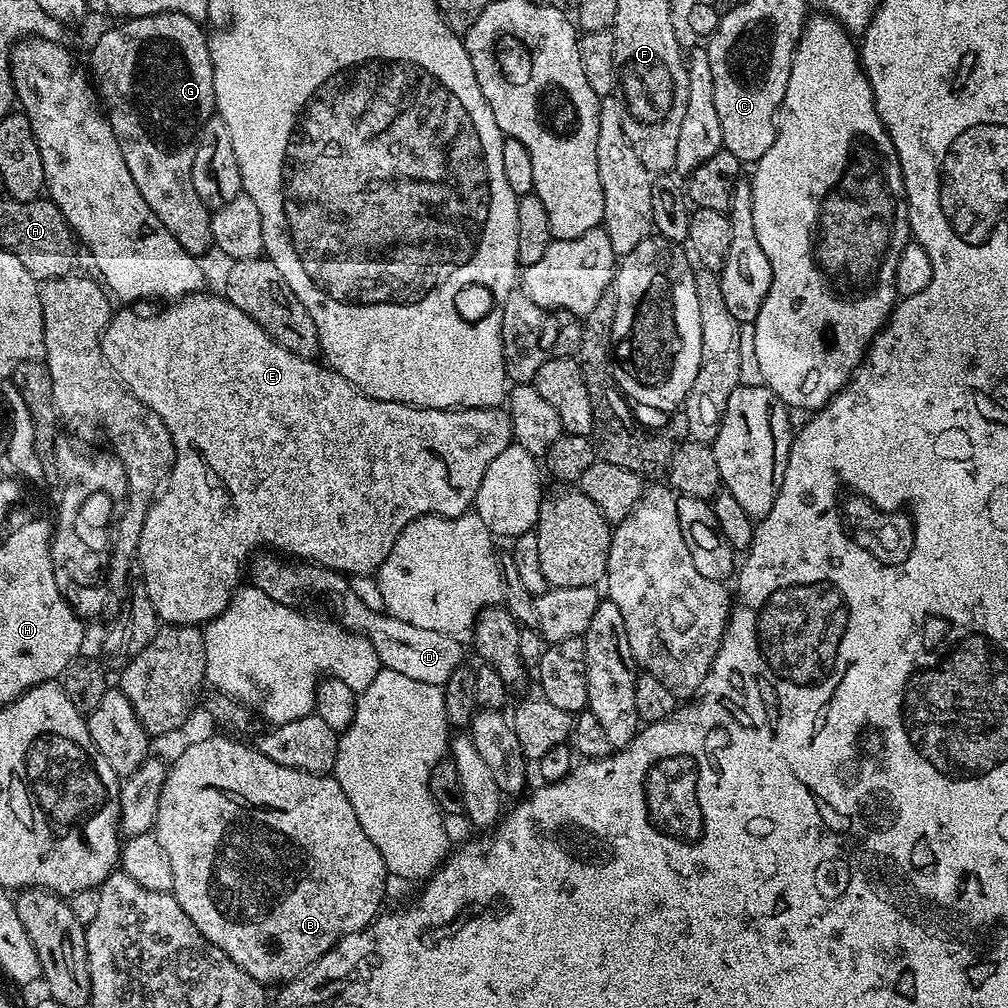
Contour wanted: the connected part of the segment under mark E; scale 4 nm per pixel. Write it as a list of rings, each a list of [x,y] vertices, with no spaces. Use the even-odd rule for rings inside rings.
[[[208,290],[192,293],[173,300],[161,312],[139,312],[139,307],[124,306],[113,311],[112,321],[106,326],[100,345],[104,357],[121,382],[143,404],[150,406],[166,422],[176,447],[176,464],[166,487],[153,500],[142,526],[142,538],[136,547],[140,568],[144,571],[142,582],[150,590],[154,610],[165,625],[207,625],[228,609],[234,593],[241,587],[240,575],[245,575],[250,557],[261,546],[267,546],[280,554],[287,554],[300,562],[311,562],[343,572],[352,578],[368,578],[379,572],[386,554],[394,546],[398,534],[419,516],[462,516],[475,505],[478,486],[482,486],[482,474],[498,454],[513,443],[512,423],[503,407],[494,408],[415,408],[413,404],[399,404],[389,400],[375,400],[365,396],[356,385],[342,374],[315,359],[307,360],[274,342],[250,314],[238,310],[223,295],[211,296]]]

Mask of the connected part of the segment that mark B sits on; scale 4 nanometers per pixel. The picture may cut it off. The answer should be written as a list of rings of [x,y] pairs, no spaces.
[[[231,735],[228,736],[208,736],[205,740],[196,740],[173,764],[170,764],[164,777],[160,805],[158,806],[158,814],[156,815],[156,823],[154,825],[154,834],[158,838],[158,842],[162,842],[162,848],[166,850],[166,854],[170,858],[170,868],[174,870],[174,882],[172,883],[171,893],[176,897],[178,906],[182,906],[182,910],[186,910],[186,914],[190,914],[190,922],[194,922],[194,926],[198,926],[198,930],[202,935],[210,942],[214,942],[214,946],[218,946],[218,950],[222,950],[234,963],[242,966],[242,970],[246,970],[246,974],[250,974],[250,978],[254,978],[265,986],[271,986],[271,984],[283,986],[289,984],[292,980],[297,980],[313,964],[317,964],[341,938],[360,932],[376,919],[381,911],[380,903],[384,900],[384,891],[388,888],[390,873],[386,862],[382,858],[382,854],[378,854],[378,846],[374,846],[374,842],[370,842],[370,838],[366,838],[366,830],[362,830],[362,826],[358,822],[358,814],[354,814],[354,806],[350,806],[350,798],[346,798],[346,790],[342,790],[342,786],[337,782],[335,775],[325,774],[319,776],[318,774],[310,774],[290,766],[278,766],[278,762],[270,762],[270,758],[266,758],[266,754],[262,754],[251,743],[243,744],[240,741],[243,739],[233,738]]]

